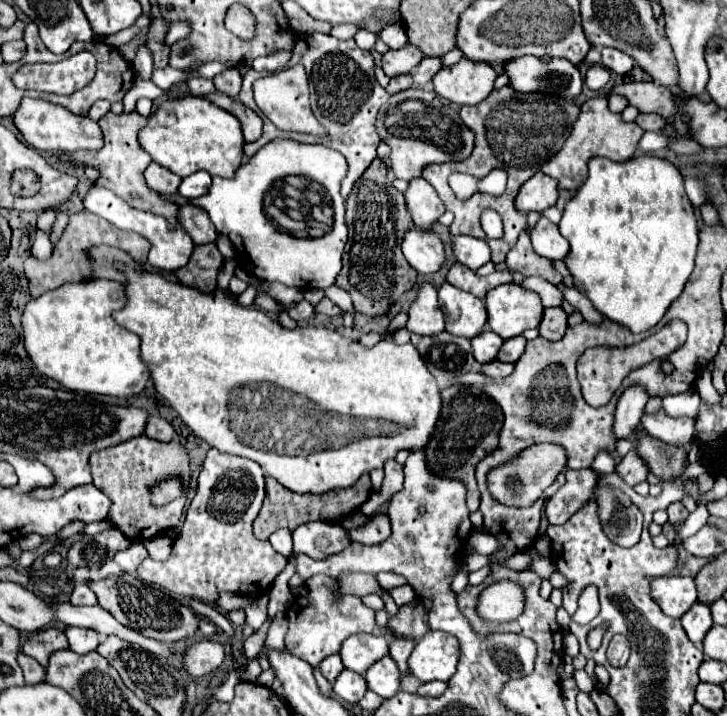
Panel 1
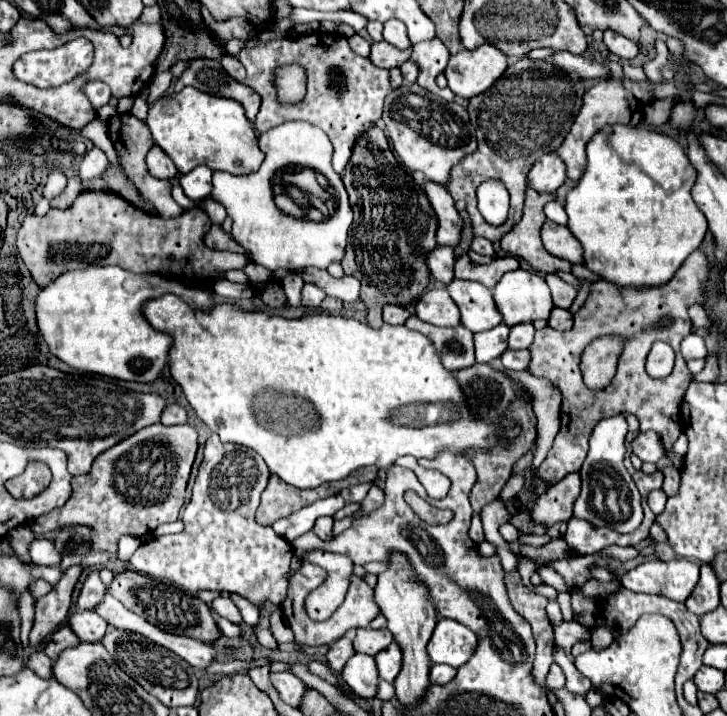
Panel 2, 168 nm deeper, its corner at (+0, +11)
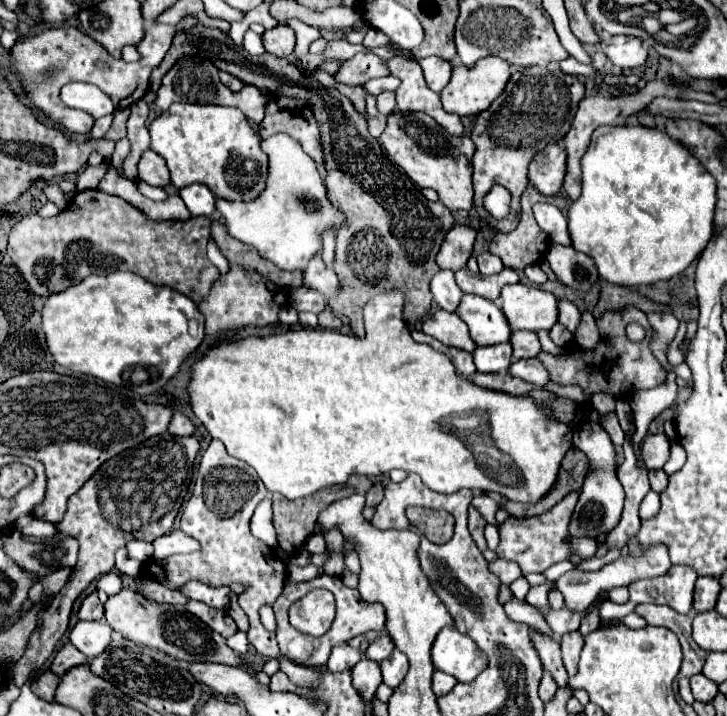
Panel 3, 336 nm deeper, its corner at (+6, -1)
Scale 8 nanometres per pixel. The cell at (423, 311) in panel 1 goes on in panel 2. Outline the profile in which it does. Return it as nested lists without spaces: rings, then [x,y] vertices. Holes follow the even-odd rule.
[[[446,288],[428,290],[426,294],[422,294],[422,298],[416,300],[416,316],[434,326],[454,328],[460,324],[458,306],[454,304]]]

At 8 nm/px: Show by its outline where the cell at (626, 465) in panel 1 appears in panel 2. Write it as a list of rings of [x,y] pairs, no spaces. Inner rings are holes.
[[[642,432],[632,442],[632,452],[640,456],[642,462],[658,462],[664,456],[664,446],[658,432]]]

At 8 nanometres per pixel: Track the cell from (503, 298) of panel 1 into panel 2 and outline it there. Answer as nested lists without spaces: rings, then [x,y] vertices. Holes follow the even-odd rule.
[[[522,268],[502,276],[494,290],[494,300],[508,326],[534,322],[538,318],[548,320],[554,308],[546,280]]]

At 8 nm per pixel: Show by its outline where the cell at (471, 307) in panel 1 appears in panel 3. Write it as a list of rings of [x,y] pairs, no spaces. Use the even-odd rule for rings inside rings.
[[[464,294],[456,314],[466,322],[474,342],[480,340],[508,340],[512,330],[504,320],[504,314],[492,300]]]

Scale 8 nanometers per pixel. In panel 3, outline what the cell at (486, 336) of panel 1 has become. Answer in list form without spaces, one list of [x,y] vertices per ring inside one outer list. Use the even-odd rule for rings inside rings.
[[[510,342],[484,346],[484,348],[478,346],[472,352],[472,356],[478,372],[506,372],[512,358],[512,346]]]

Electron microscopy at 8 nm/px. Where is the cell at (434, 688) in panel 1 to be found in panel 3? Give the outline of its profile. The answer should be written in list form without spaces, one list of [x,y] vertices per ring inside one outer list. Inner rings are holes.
[[[434,672],[434,676],[432,676],[432,690],[434,690],[434,694],[436,694],[436,696],[448,694],[454,686],[456,686],[456,680],[454,680],[450,674]]]

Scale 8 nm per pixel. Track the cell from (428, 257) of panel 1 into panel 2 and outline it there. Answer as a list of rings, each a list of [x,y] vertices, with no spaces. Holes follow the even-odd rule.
[[[438,246],[434,252],[428,256],[428,266],[432,276],[442,284],[448,286],[450,280],[454,280],[454,250],[450,246]]]

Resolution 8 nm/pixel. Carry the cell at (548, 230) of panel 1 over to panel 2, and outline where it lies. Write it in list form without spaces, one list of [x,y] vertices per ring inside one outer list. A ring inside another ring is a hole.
[[[546,220],[542,226],[542,242],[550,254],[568,260],[570,264],[584,264],[582,244],[578,244],[574,234],[566,226]]]

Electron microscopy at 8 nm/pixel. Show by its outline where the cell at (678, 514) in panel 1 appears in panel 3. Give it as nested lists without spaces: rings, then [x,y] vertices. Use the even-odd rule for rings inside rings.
[[[650,470],[648,472],[648,478],[650,478],[650,486],[654,492],[664,492],[664,488],[668,486],[668,474],[664,470]]]

